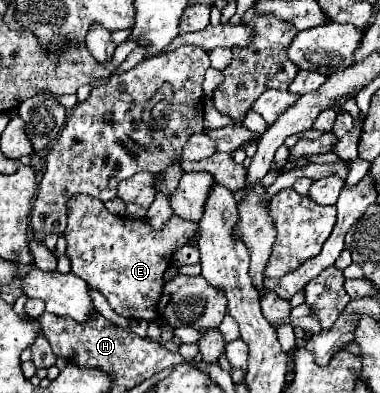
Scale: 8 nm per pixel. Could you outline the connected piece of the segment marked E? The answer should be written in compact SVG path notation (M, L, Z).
M79 193L67 201L67 229L65 229L65 239L67 239L67 255L73 265L73 273L81 277L87 285L93 289L101 291L109 305L115 309L115 313L127 317L127 319L147 319L153 321L157 319L157 303L159 295L163 293L163 273L167 271L171 263L171 255L183 247L189 245L197 233L197 223L193 221L183 221L177 215L171 215L165 227L153 229L147 219L129 219L129 217L119 217L111 215L103 201L93 199L85 193Z

